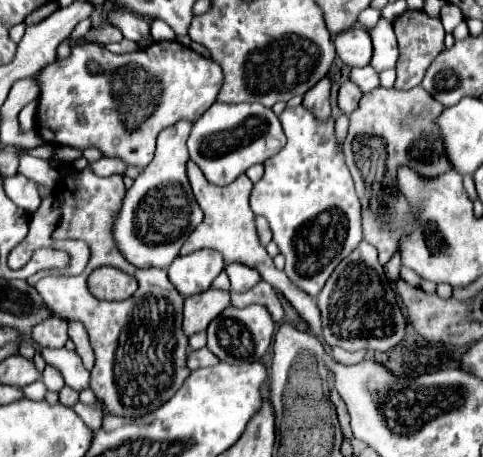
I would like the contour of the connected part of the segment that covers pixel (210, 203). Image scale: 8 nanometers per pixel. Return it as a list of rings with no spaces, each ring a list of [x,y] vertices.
[[[188,162],[188,178],[190,178],[194,196],[196,196],[200,208],[204,210],[204,220],[190,234],[190,238],[182,246],[180,254],[192,254],[192,252],[196,252],[200,248],[212,248],[212,250],[216,250],[216,252],[220,252],[224,256],[226,264],[240,262],[240,264],[256,268],[258,272],[262,272],[262,278],[266,282],[270,282],[298,310],[298,314],[310,324],[312,334],[320,336],[320,310],[316,308],[316,300],[312,296],[308,296],[306,292],[302,292],[300,288],[296,288],[288,280],[288,276],[274,266],[274,262],[268,256],[266,248],[258,240],[256,226],[254,226],[254,212],[250,210],[250,204],[248,204],[250,192],[252,192],[252,186],[254,186],[252,180],[246,174],[242,174],[242,176],[238,176],[236,182],[232,182],[228,186],[214,186],[204,178],[200,168],[196,168],[196,164],[192,164],[192,162]]]

